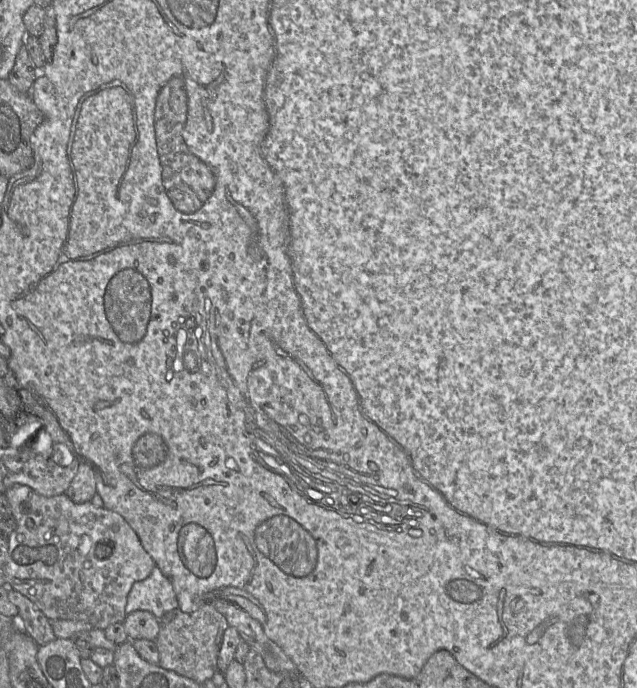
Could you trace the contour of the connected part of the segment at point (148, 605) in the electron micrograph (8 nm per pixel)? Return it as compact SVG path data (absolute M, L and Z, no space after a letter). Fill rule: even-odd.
M155 564L146 579L132 585L125 612L128 615L136 610L147 610L160 619L165 613L176 608L178 608L178 600L174 588Z

